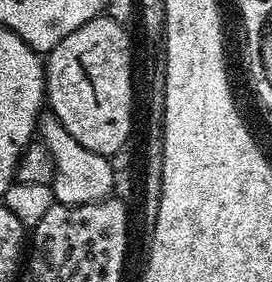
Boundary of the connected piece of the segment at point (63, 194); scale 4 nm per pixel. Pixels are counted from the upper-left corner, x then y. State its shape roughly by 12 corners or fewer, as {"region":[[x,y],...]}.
{"region":[[50,112],[37,138],[51,154],[60,206],[112,197],[106,154],[83,147]]}

